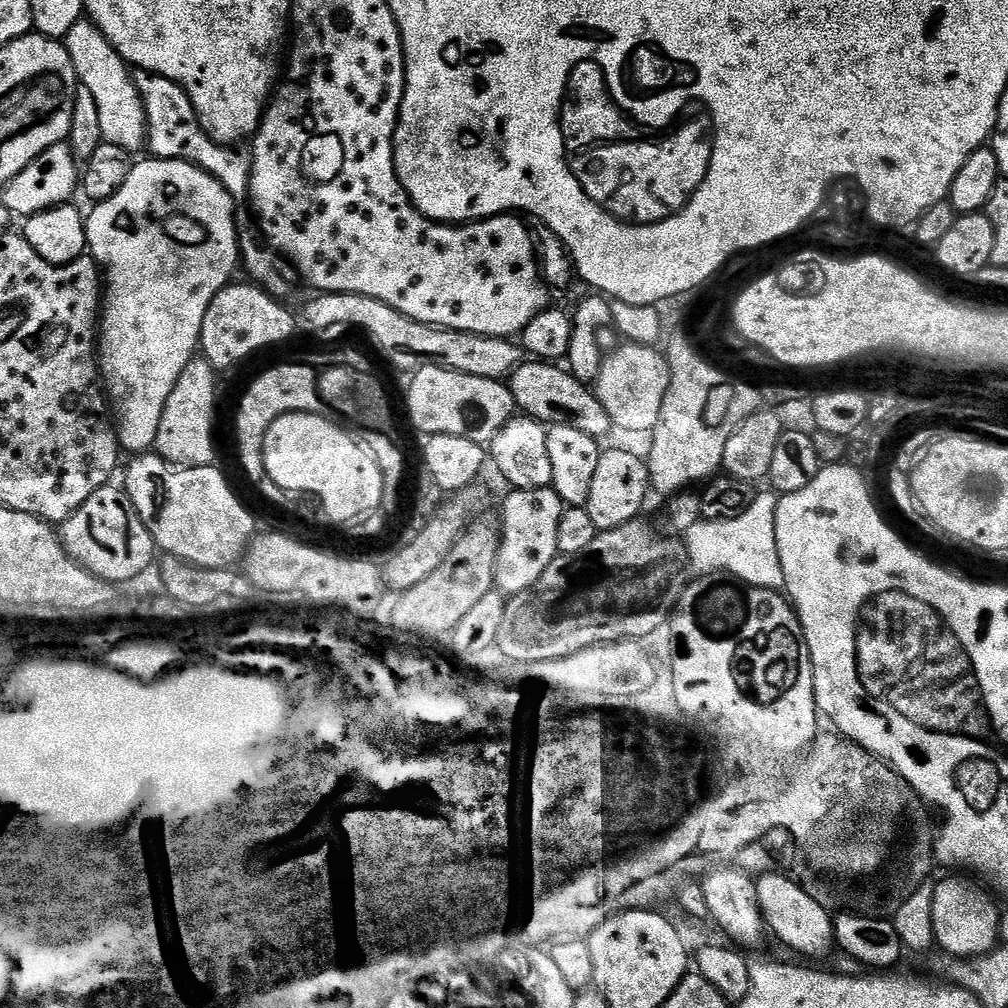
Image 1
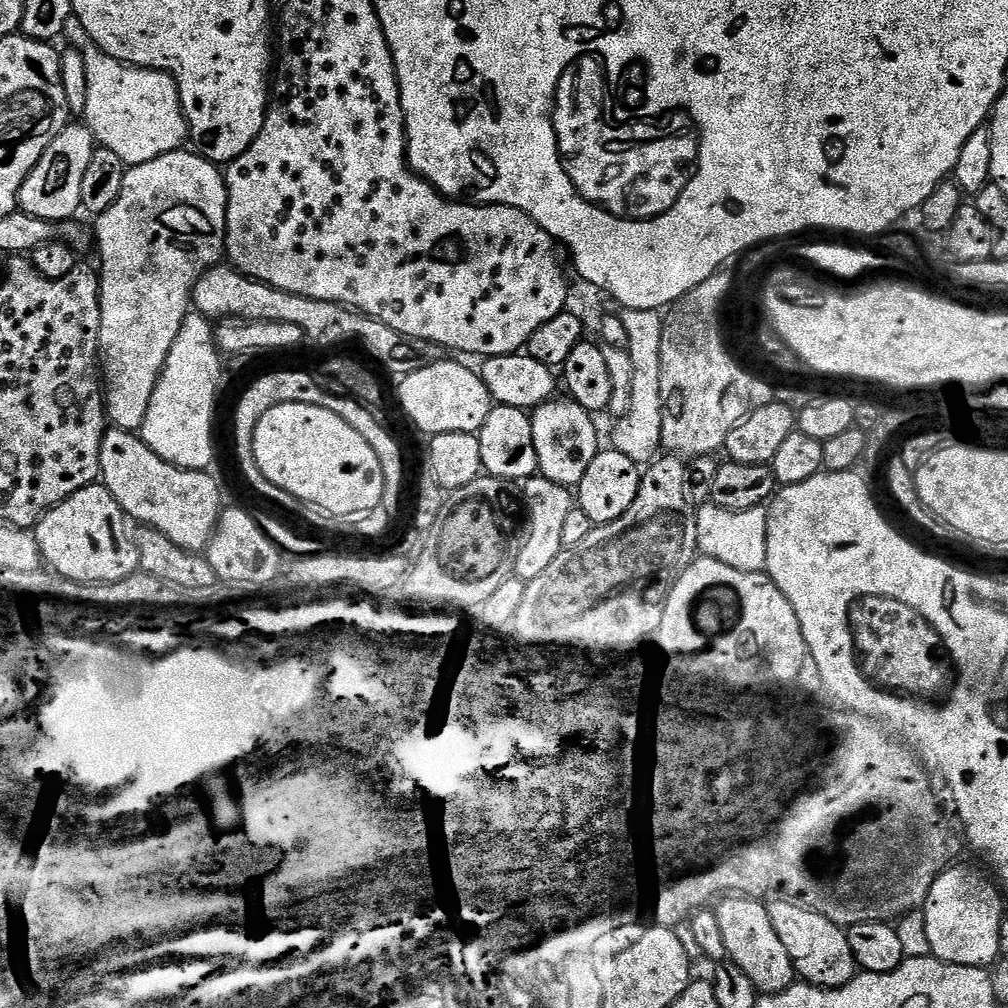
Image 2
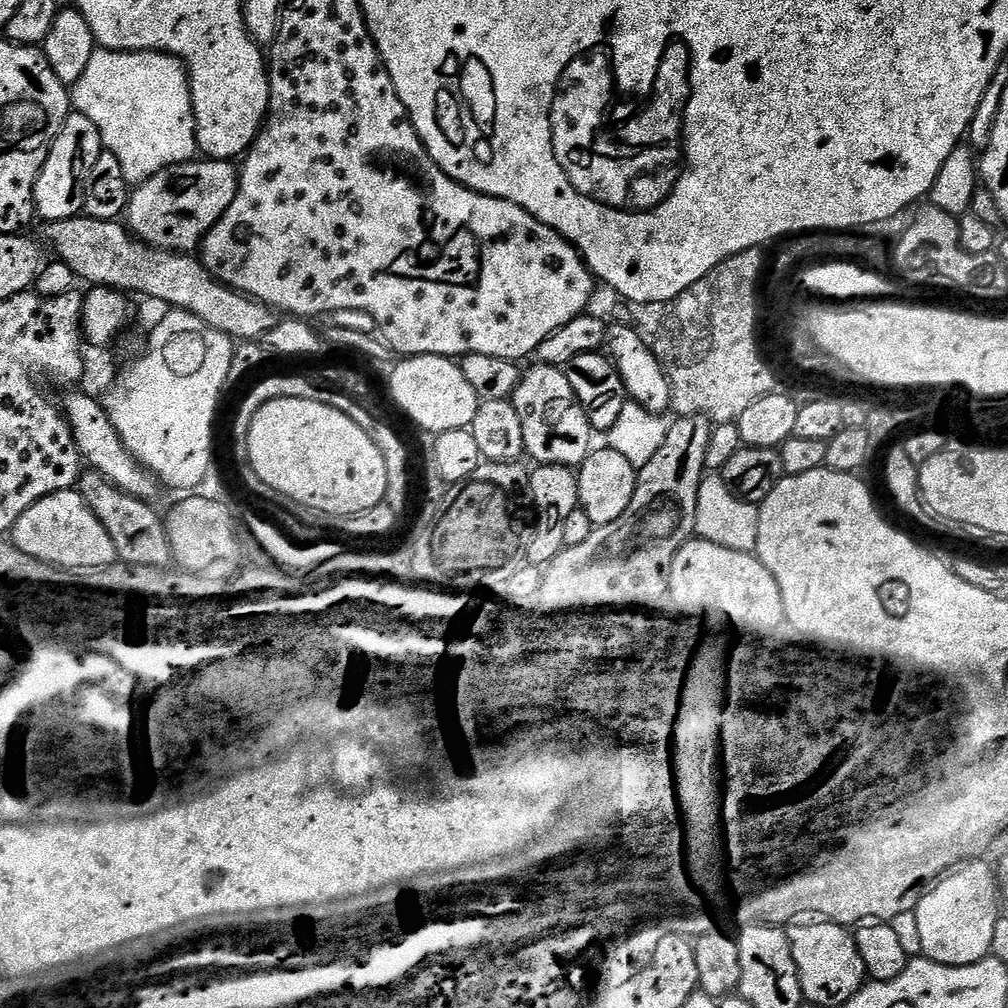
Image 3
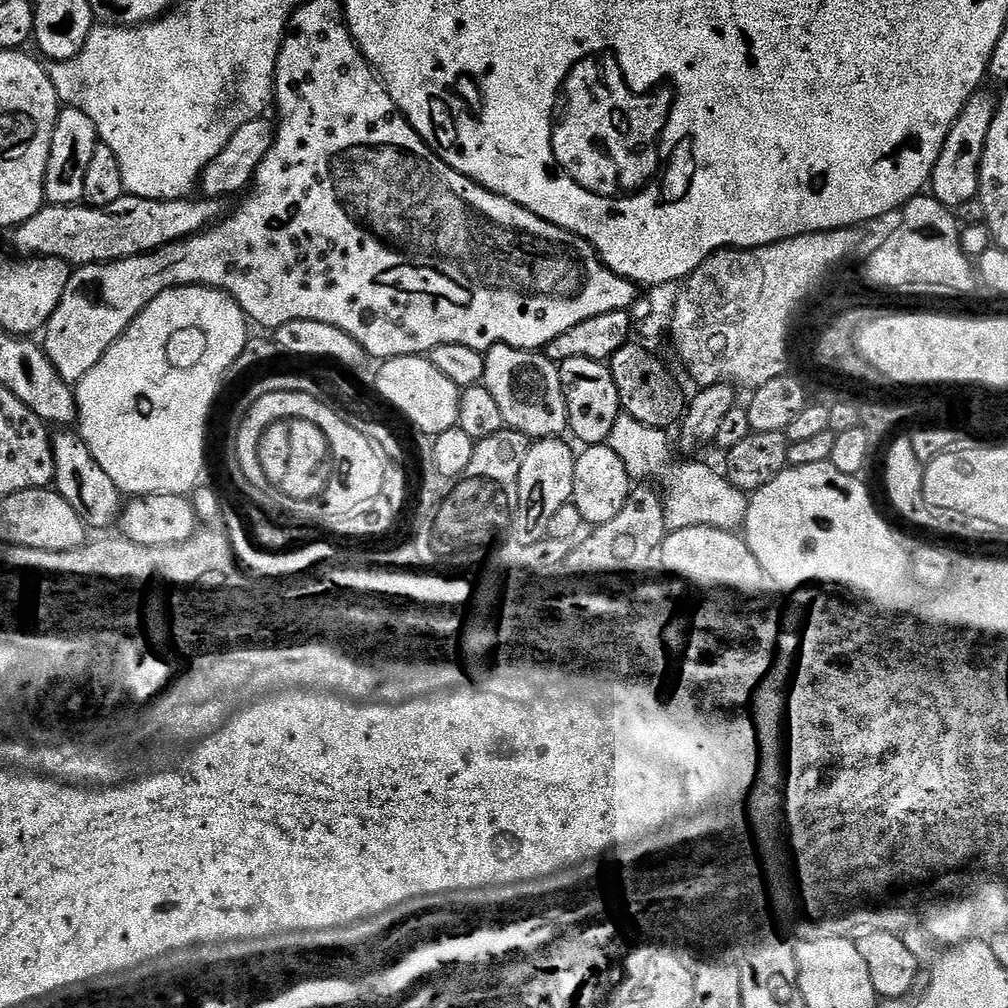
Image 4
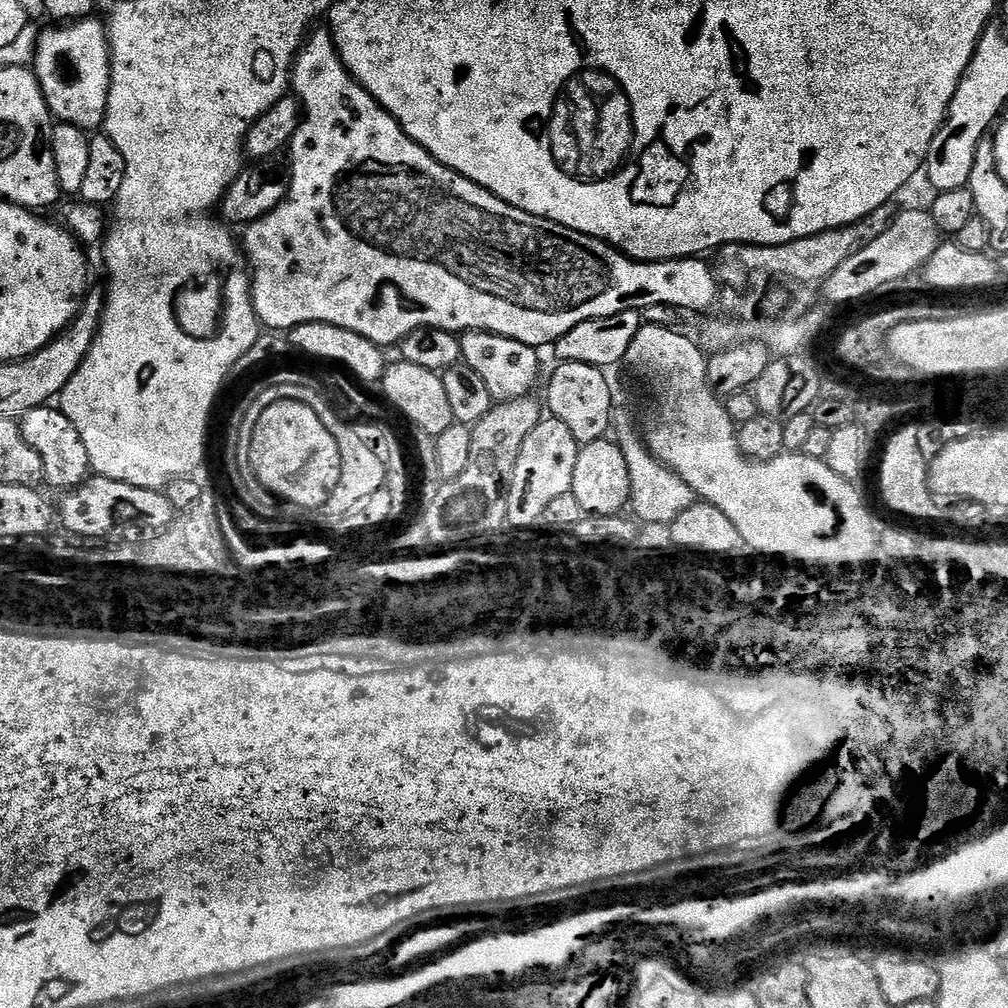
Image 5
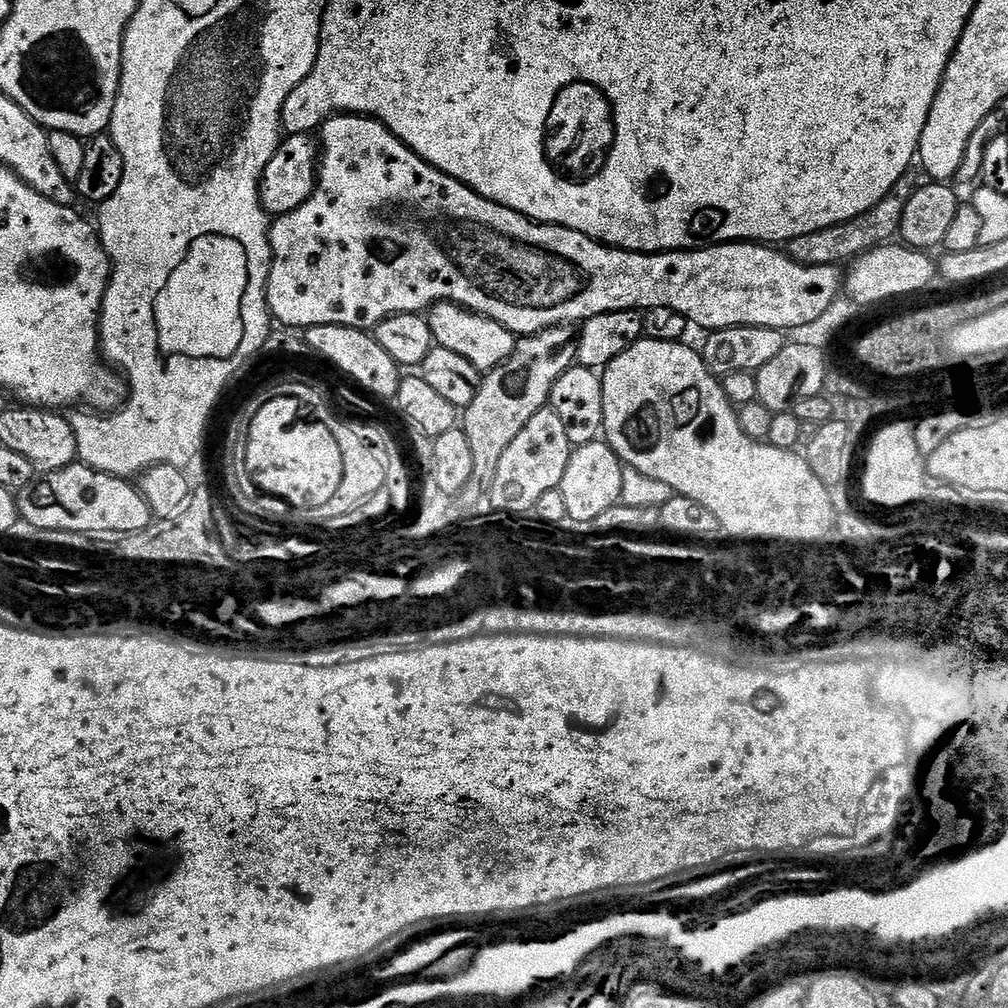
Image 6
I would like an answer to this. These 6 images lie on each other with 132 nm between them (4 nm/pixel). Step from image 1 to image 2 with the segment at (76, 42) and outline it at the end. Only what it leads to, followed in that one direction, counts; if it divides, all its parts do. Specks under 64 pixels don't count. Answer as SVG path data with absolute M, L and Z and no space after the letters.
M95 46L85 47L83 54L86 62L86 110L82 113L82 120L87 127L94 130L97 145L106 150L114 150L114 154L118 154L118 158L122 158L126 166L145 164L185 147L190 129L184 118L184 108L180 104L180 91L171 76L164 72L155 72L152 68L124 64Z

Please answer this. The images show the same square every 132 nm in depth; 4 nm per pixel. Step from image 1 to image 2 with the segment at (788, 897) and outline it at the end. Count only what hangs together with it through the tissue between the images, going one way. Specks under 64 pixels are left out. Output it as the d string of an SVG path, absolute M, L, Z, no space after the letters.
M776 898L768 904L770 922L774 922L774 931L782 938L782 946L786 946L786 954L790 954L790 962L794 962L797 977L805 984L813 984L815 988L841 988L850 983L858 974L858 965L850 950L848 933L843 927L836 925L814 909L787 898Z

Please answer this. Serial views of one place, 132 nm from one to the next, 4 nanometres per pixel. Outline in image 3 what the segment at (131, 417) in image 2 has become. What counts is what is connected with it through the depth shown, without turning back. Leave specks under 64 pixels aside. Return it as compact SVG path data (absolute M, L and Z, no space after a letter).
M197 158L188 161L187 164L175 164L131 189L126 224L137 240L151 245L153 248L192 254L203 245L204 236L219 222L222 214L226 214L230 202L234 202L236 193L239 191L240 177L237 165L233 161Z

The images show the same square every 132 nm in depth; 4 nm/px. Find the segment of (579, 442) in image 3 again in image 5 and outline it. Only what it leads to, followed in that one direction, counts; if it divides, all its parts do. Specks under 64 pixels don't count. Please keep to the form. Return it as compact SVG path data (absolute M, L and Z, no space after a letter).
M465 332L459 342L463 363L486 382L486 390L490 390L493 401L525 399L540 380L541 353L528 344L489 332Z

